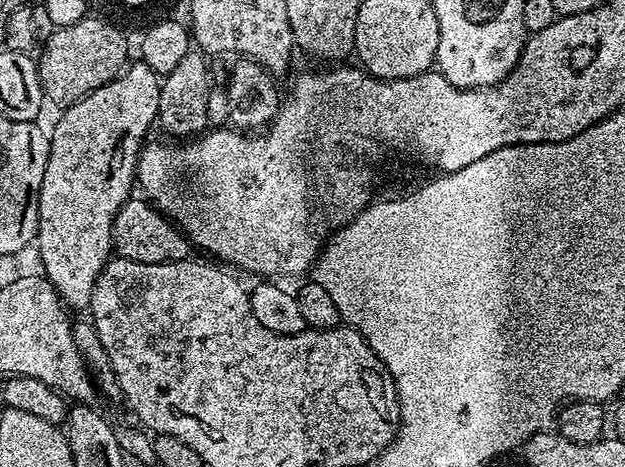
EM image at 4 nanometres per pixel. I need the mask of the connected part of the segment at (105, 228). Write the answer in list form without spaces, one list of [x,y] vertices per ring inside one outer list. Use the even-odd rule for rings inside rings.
[[[144,61],[127,65],[108,84],[85,94],[79,102],[63,109],[50,135],[48,168],[38,201],[38,237],[36,245],[43,260],[43,272],[67,307],[85,311],[92,300],[92,288],[112,257],[112,224],[116,212],[132,196],[136,186],[138,156],[147,141],[150,125],[155,125],[160,104],[160,76]]]

